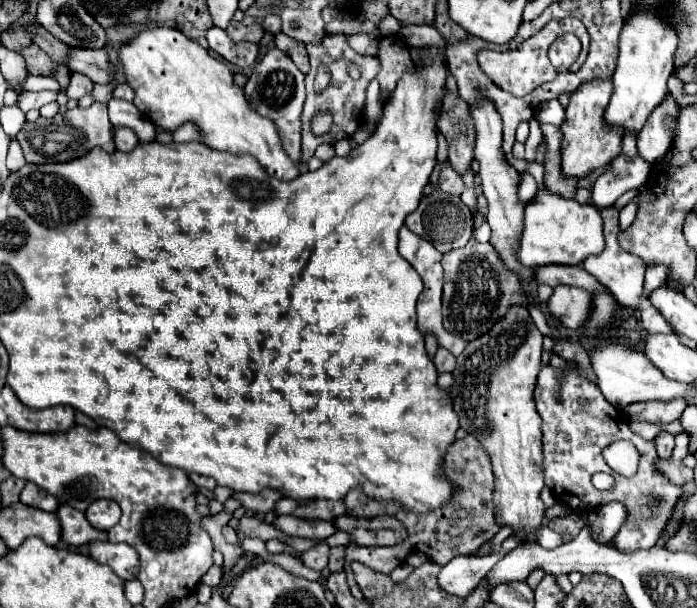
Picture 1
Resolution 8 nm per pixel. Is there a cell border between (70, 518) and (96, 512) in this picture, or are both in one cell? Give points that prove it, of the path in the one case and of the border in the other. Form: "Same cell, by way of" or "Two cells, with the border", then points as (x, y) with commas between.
Two cells, with the border (83, 511), (86, 515), (87, 521), (93, 527), (95, 527), (95, 529), (108, 531)

